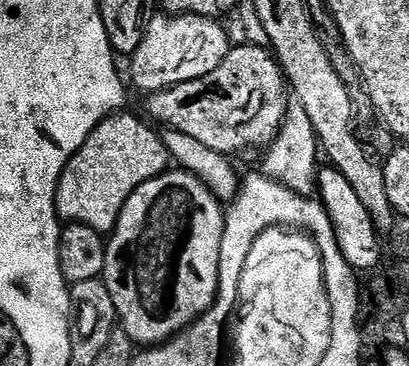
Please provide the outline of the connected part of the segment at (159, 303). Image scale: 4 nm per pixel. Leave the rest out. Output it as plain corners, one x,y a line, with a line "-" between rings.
187,169
165,171
164,174
142,184
126,201
120,219
116,223
116,230
111,232
110,238
107,240
108,252
106,253
106,265
102,278
106,289
110,289
110,297
114,297
114,309
116,310
119,330
126,332
133,344
144,349
151,349
161,343
166,343
168,340
176,338
180,332
187,331
200,316
210,310
213,303
217,302
216,290
220,287
220,258
222,258
220,246
222,245
222,237
226,233
226,227
224,227
226,211
225,208
223,211
220,207
223,207
221,200
217,199
215,193
197,175
192,174

